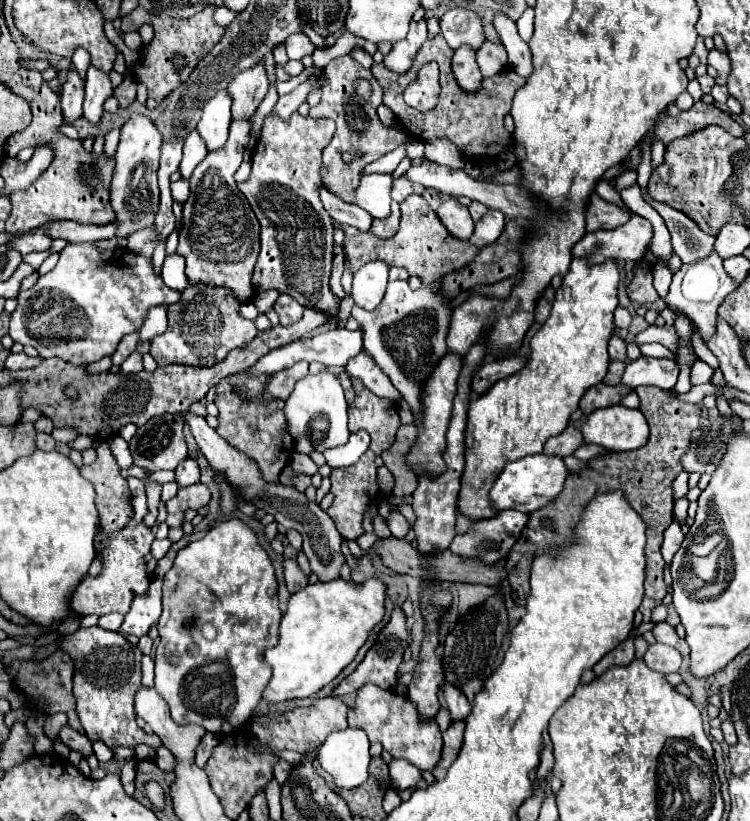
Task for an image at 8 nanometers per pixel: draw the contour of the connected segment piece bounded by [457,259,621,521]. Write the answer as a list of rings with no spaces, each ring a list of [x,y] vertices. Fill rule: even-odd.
[[[585,259],[571,261],[563,285],[555,293],[549,319],[531,339],[531,353],[525,367],[497,381],[477,401],[469,403],[469,421],[465,431],[465,473],[461,477],[459,511],[469,519],[489,519],[495,515],[489,501],[489,489],[503,471],[505,461],[517,461],[525,455],[541,453],[543,443],[559,435],[569,415],[579,407],[583,393],[603,383],[609,371],[607,341],[613,335],[613,311],[619,305],[617,287],[621,271],[617,261],[591,265]]]

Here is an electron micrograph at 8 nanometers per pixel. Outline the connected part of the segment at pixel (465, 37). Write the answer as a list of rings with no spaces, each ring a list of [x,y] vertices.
[[[453,7],[441,17],[441,33],[451,49],[459,49],[463,43],[479,47],[485,41],[479,15],[471,9]]]

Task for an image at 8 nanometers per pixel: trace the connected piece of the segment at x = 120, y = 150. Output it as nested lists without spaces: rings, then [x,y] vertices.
[[[133,113],[129,121],[121,127],[121,139],[115,153],[115,181],[111,205],[115,205],[117,219],[121,221],[119,237],[129,237],[131,233],[147,227],[153,223],[153,217],[159,207],[159,185],[157,185],[157,169],[159,169],[159,155],[161,155],[161,131],[157,125],[141,115]]]

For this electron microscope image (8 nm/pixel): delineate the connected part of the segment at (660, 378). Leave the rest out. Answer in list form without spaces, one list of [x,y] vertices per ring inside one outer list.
[[[639,357],[625,365],[621,375],[621,385],[631,389],[639,385],[657,385],[663,389],[673,389],[677,383],[679,367],[673,359],[653,359],[653,357]]]

